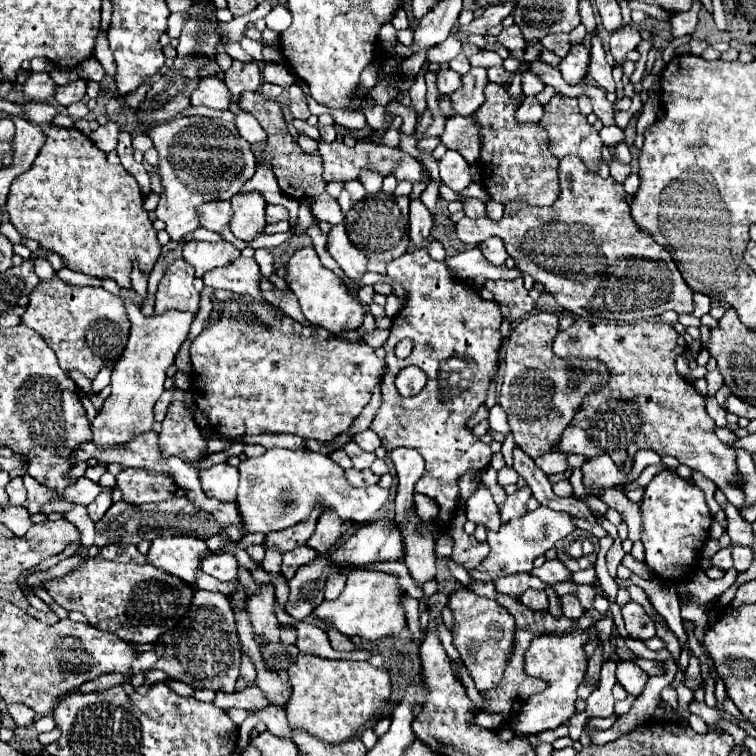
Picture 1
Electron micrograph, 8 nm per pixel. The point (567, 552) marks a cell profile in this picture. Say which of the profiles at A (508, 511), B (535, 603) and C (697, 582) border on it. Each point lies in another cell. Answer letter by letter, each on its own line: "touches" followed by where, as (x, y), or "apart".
A: apart
B: apart
C: apart

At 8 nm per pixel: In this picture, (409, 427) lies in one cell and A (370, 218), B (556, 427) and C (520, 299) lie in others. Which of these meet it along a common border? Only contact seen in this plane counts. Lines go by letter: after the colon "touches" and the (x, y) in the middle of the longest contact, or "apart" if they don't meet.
A: touches (391, 261)
B: touches (501, 352)
C: touches (499, 307)

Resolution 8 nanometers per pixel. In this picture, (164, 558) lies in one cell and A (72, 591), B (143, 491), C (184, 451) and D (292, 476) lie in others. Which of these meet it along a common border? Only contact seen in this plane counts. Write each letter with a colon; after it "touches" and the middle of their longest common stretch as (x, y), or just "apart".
A: touches (169, 573)
B: apart
C: apart
D: apart

